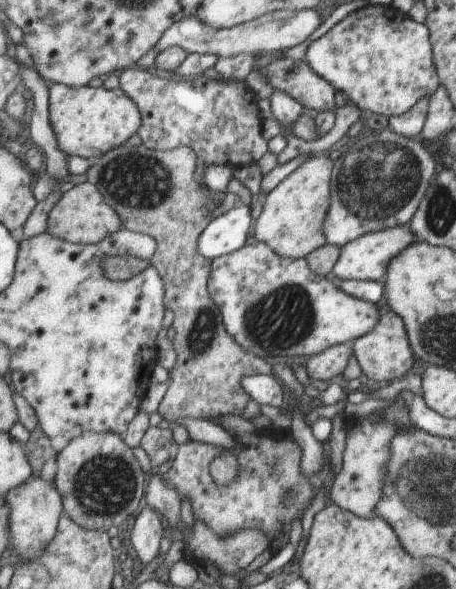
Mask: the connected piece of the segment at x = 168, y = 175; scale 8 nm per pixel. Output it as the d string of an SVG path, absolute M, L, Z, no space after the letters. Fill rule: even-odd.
M142 143L139 146L125 145L108 151L101 159L96 159L86 173L87 182L96 185L104 199L120 216L121 225L130 227L137 233L153 236L157 249L149 263L157 268L165 280L165 305L174 313L172 323L175 329L173 347L177 357L175 369L171 371L168 389L158 406L158 412L167 421L176 419L221 419L225 415L249 415L249 403L253 397L245 393L241 387L241 379L253 375L253 359L251 351L245 351L224 326L223 313L219 305L212 299L210 282L212 259L200 254L200 235L207 229L213 219L213 211L220 205L215 201L223 201L226 193L213 191L203 182L197 181L197 162L199 156L192 147L161 151L152 150Z

